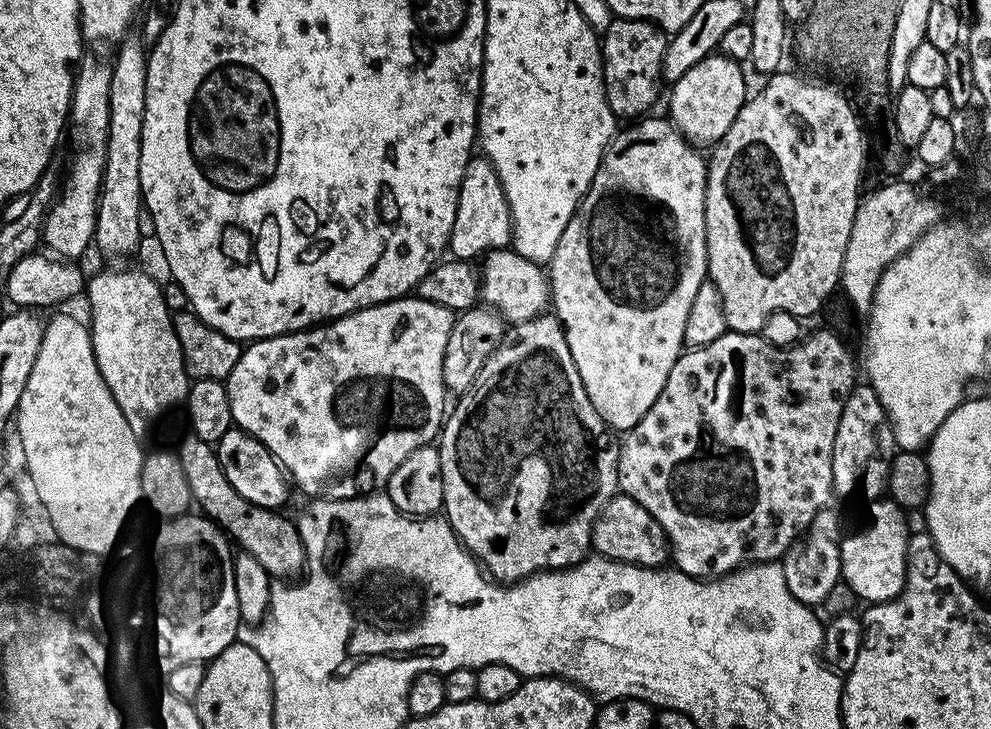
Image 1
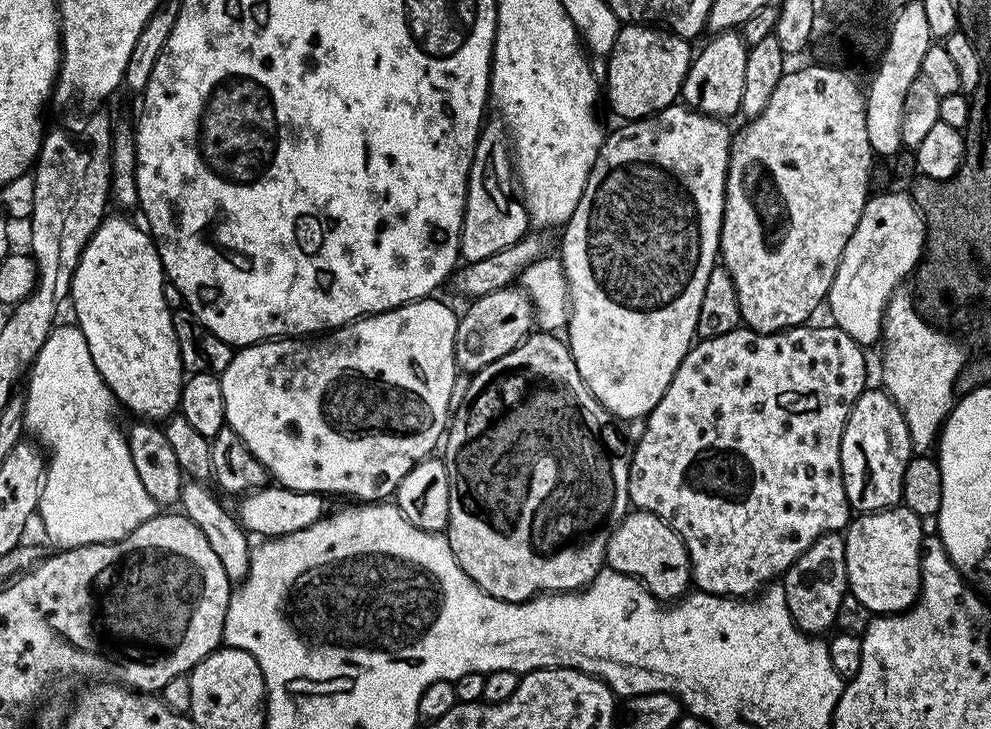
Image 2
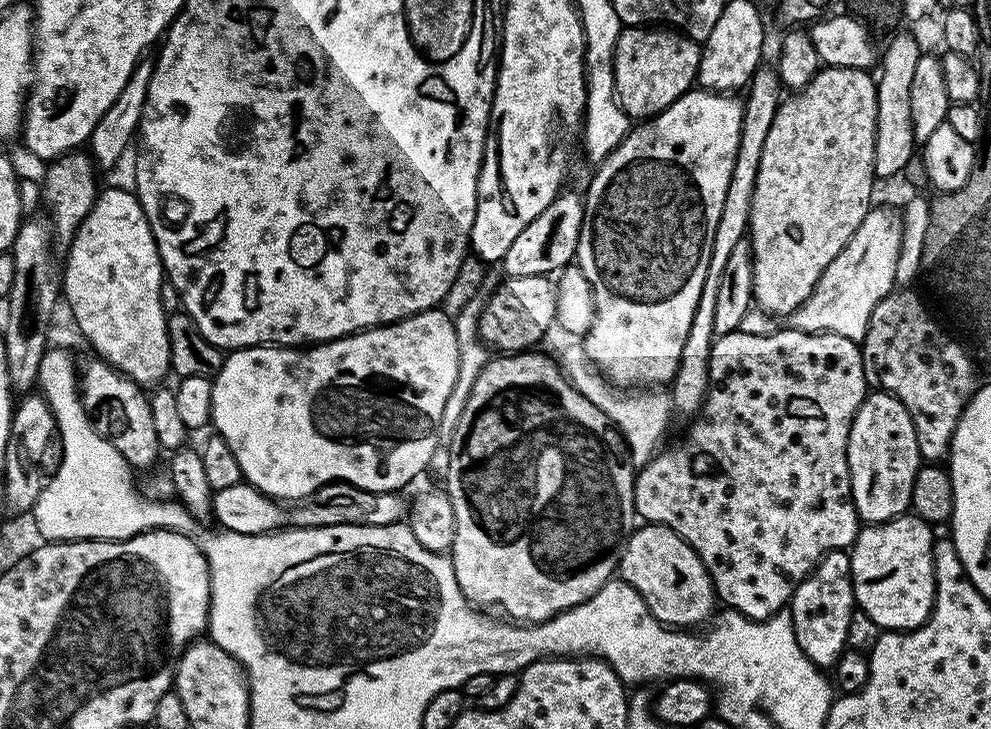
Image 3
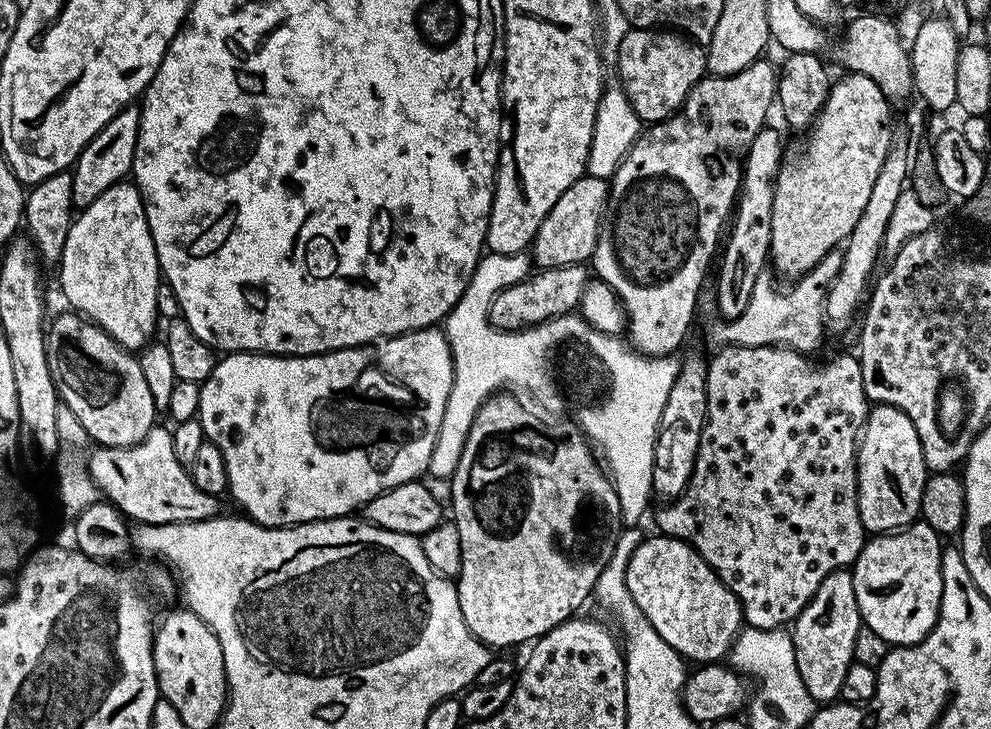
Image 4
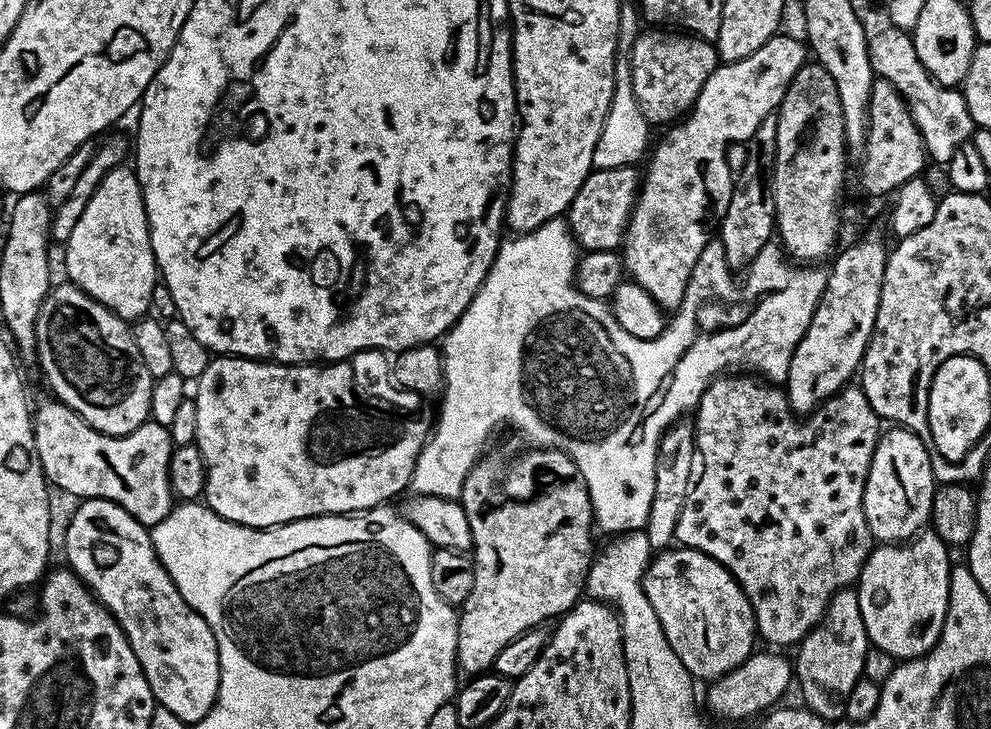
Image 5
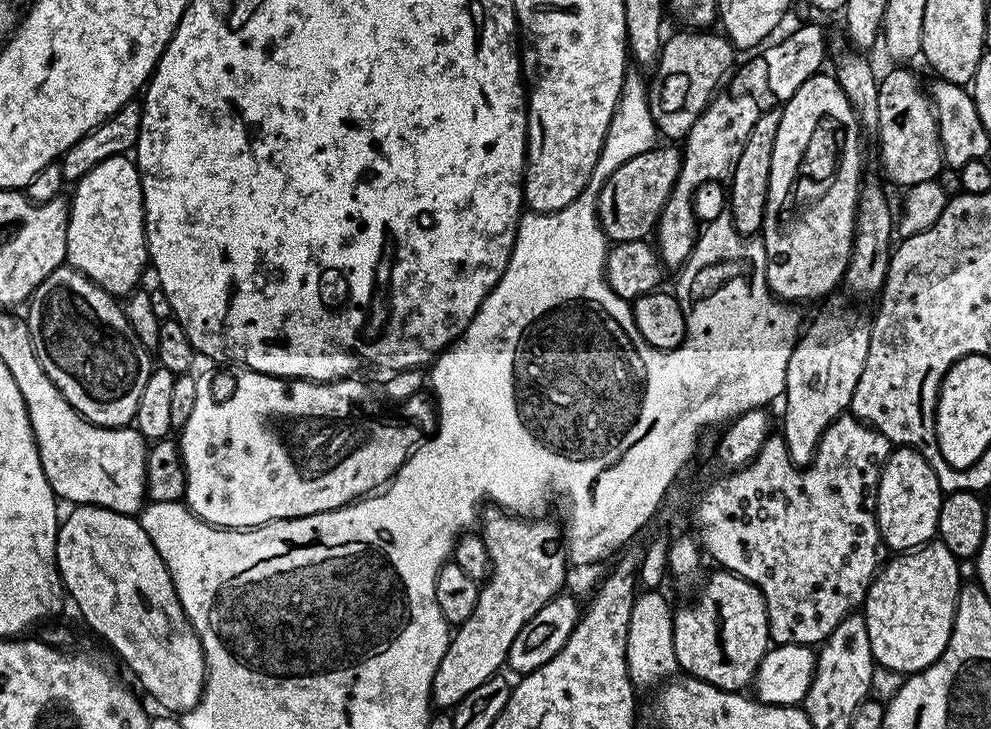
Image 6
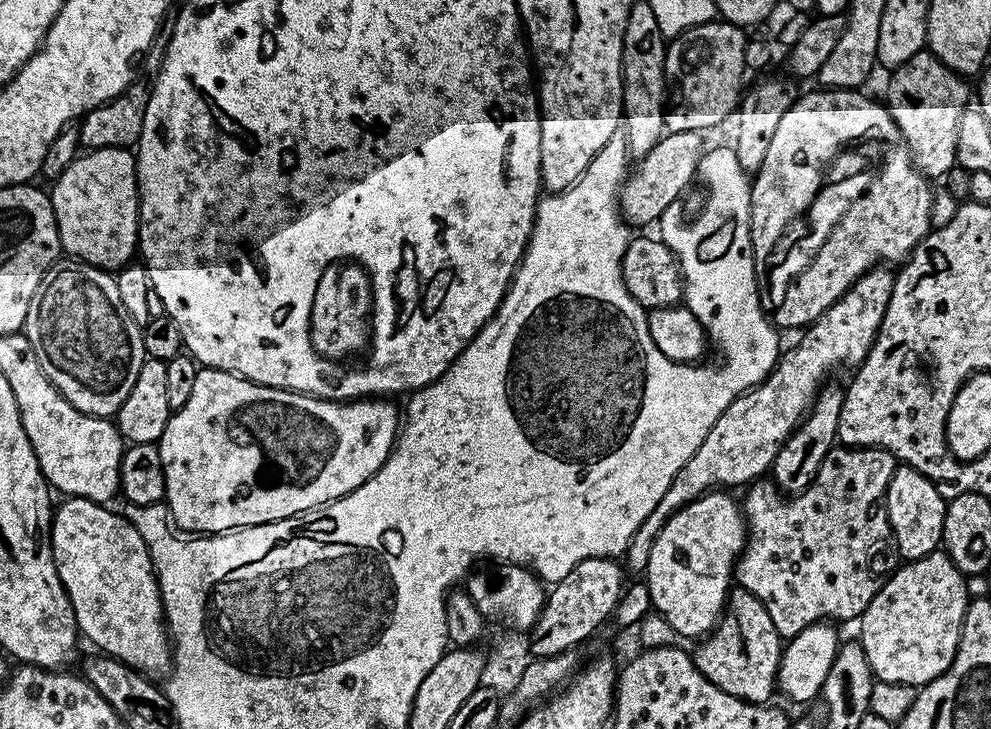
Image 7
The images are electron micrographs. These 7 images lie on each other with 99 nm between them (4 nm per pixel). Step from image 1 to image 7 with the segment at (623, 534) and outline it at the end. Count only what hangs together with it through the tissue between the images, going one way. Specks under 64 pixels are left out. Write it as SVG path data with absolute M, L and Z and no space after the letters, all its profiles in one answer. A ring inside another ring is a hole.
M739 586L731 589L719 624L699 641L694 663L714 686L737 696L747 704L768 704L777 691L776 675L780 665L782 638L766 614L766 606L754 594Z

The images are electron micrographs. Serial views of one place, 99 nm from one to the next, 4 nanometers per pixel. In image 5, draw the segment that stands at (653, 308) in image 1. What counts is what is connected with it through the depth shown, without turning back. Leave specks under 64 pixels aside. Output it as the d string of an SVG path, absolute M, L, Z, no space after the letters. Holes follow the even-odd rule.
M784 35L770 37L760 49L746 58L730 60L717 66L710 78L706 78L706 86L702 86L698 98L693 102L692 111L679 122L673 123L657 144L655 141L647 157L648 169L643 169L636 205L632 207L628 228L624 232L622 259L627 275L648 291L654 302L664 310L679 309L686 294L686 286L694 274L694 266L698 266L698 258L702 258L702 250L706 250L713 235L713 221L712 224L708 221L708 211L712 204L716 210L723 210L730 202L734 168L728 165L724 157L728 147L731 144L743 145L751 140L760 123L779 109L794 74L809 59L810 52L803 39L795 40L792 36Z

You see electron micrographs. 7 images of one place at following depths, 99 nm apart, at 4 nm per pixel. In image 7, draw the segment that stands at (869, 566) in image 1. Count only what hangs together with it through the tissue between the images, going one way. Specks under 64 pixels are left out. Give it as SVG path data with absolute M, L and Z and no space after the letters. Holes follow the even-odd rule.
M937 550L917 560L901 563L892 577L877 588L874 602L866 606L863 616L858 620L858 639L876 680L923 686L946 671L950 662L954 662L960 641L960 627L968 609L970 593L967 583L969 581L964 573L956 569L947 552Z

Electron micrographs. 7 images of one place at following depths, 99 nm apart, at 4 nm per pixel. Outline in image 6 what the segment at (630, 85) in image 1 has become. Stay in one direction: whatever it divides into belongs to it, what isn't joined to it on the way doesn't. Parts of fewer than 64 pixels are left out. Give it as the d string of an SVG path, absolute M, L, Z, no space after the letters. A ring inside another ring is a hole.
M716 30L680 31L684 32L663 41L660 58L654 65L656 73L648 84L650 114L654 118L656 131L661 137L669 136L672 142L688 135L690 126L698 122L734 68L734 49L727 36Z

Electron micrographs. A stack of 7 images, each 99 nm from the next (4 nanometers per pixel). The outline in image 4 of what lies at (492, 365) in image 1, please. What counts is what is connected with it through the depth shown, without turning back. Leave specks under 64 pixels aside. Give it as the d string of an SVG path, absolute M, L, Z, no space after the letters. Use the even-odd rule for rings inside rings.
M497 394L490 396L486 403L478 410L478 414L474 414L474 422L470 426L470 430L466 434L466 442L462 446L462 454L456 461L452 472L452 512L450 508L450 516L458 530L458 538L462 538L462 570L460 571L458 579L455 581L456 593L458 594L458 606L462 610L462 618L466 618L466 626L476 635L483 644L487 644L493 650L504 648L507 644L524 644L535 642L540 637L546 635L550 630L557 628L563 620L571 620L577 615L576 612L584 603L587 602L588 596L593 595L596 583L598 582L598 574L602 574L602 570L606 570L606 562L610 562L610 554L614 554L614 546L618 542L620 533L622 531L622 523L620 524L620 515L622 509L620 507L620 499L616 493L616 487L612 485L612 481L605 469L602 467L601 461L598 459L597 453L594 451L593 445L579 431L573 430L569 436L560 436L555 440L546 429L540 428L540 424L536 421L536 416L532 412L527 412L518 401L515 400L515 395L512 394Z

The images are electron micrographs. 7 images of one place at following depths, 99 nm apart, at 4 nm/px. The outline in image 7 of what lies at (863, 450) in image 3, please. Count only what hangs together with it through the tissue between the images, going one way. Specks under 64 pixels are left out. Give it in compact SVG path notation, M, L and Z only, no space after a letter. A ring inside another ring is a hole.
M897 466L890 478L884 501L888 507L888 524L892 527L892 539L896 541L897 553L905 561L917 560L941 547L946 501L936 489L935 480L926 478L913 468Z

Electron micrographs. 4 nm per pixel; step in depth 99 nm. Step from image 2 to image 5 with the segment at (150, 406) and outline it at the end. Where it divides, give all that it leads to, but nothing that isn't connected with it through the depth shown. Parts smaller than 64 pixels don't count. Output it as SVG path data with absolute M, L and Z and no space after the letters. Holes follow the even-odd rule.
M131 167L110 170L98 190L86 202L78 226L63 245L67 279L90 298L106 306L123 320L135 322L149 315L151 292L158 283L156 259L148 233L148 219L140 183Z

